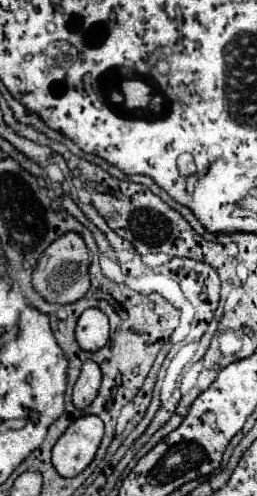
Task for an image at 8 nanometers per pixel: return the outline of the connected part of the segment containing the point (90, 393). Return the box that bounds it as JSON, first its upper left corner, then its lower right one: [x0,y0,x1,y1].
[73,360,101,408]

